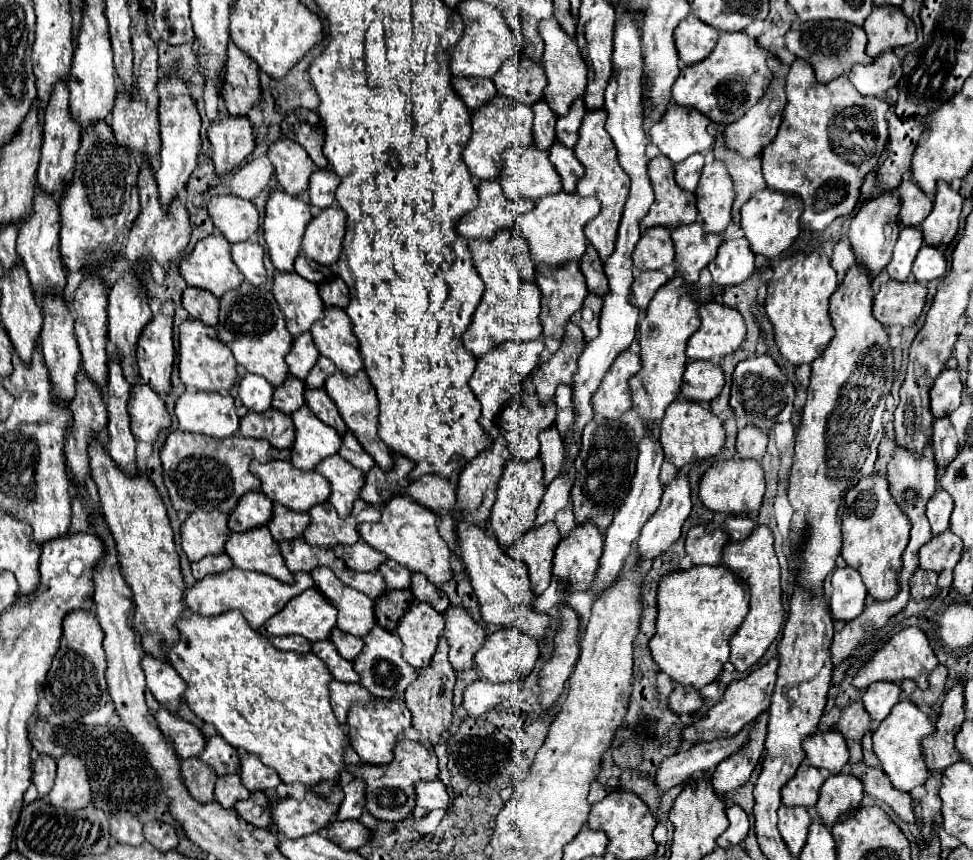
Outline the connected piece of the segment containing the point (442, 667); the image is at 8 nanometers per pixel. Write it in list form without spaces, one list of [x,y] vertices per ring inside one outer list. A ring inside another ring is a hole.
[[[440,637],[432,665],[426,669],[418,669],[418,679],[404,693],[404,701],[412,713],[412,727],[420,733],[420,743],[424,743],[430,751],[440,741],[440,735],[452,723],[452,711],[454,711],[452,687],[456,681],[456,673],[448,661],[448,651],[450,651],[448,641],[444,637]]]

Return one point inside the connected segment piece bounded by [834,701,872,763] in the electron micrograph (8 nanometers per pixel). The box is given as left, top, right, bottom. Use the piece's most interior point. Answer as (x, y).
(854, 722)

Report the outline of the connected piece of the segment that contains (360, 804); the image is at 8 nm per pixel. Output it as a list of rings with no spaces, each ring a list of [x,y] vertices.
[[[352,777],[350,783],[346,783],[342,787],[344,791],[344,801],[340,805],[340,811],[338,811],[338,819],[344,821],[344,819],[358,819],[360,813],[364,811],[366,807],[366,797],[364,797],[364,781],[358,779],[358,777]]]

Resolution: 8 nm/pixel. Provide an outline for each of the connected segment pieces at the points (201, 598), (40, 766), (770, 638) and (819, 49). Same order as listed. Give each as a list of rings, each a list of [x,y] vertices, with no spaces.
[[[232,567],[230,571],[224,571],[220,575],[208,575],[202,581],[198,581],[192,589],[188,589],[186,593],[186,607],[202,617],[210,617],[210,615],[220,615],[224,611],[240,611],[244,615],[244,619],[248,621],[248,625],[258,631],[260,625],[264,625],[264,621],[268,621],[274,613],[280,613],[280,609],[284,609],[284,605],[296,597],[298,593],[314,587],[314,581],[310,577],[310,573],[294,573],[296,583],[294,585],[286,585],[278,579],[272,579],[270,575],[262,575],[256,571],[242,571]]]
[[[40,755],[34,763],[34,775],[32,775],[32,783],[36,785],[40,797],[46,797],[54,785],[56,779],[56,761],[48,755]]]
[[[760,525],[754,533],[744,541],[732,541],[724,547],[724,565],[732,569],[744,583],[750,587],[750,613],[746,615],[744,623],[736,631],[730,641],[730,663],[736,667],[738,673],[746,673],[752,665],[756,665],[768,647],[780,635],[780,629],[786,621],[784,605],[782,605],[782,587],[780,587],[780,565],[774,551],[774,535],[768,527]]]
[[[808,21],[800,23],[796,29],[786,33],[786,47],[800,59],[812,63],[816,79],[828,83],[842,73],[848,73],[858,63],[872,63],[874,59],[866,55],[866,33],[862,27],[848,21]]]

